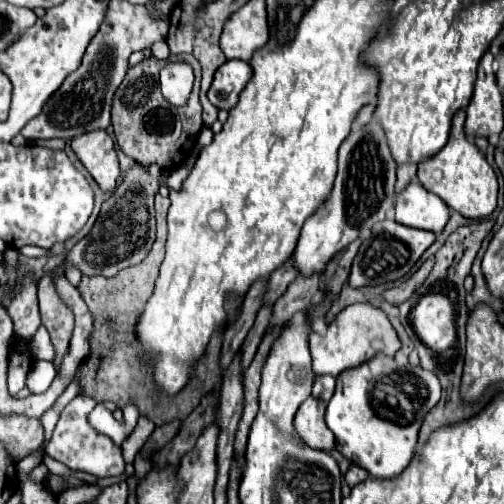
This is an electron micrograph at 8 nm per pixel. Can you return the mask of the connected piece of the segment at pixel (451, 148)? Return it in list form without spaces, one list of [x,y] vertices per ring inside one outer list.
[[[466,112],[454,114],[448,144],[430,160],[418,166],[418,178],[428,192],[440,196],[450,208],[460,212],[464,218],[486,218],[496,208],[498,180],[492,166],[478,150],[478,146],[468,142],[468,138],[464,136],[464,118],[466,118]]]

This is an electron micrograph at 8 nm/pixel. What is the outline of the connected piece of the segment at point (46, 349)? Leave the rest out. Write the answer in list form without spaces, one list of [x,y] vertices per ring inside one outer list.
[[[40,326],[38,332],[34,334],[34,338],[30,342],[30,352],[32,354],[44,354],[44,360],[52,360],[52,356],[56,356],[52,340],[50,340],[50,336],[48,336],[44,326]]]

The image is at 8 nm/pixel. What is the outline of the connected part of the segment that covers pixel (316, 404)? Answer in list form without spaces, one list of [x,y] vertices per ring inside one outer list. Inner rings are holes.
[[[310,396],[298,408],[294,418],[294,428],[306,446],[318,448],[322,452],[330,452],[334,450],[336,440],[324,422],[324,410],[326,410],[324,402]]]

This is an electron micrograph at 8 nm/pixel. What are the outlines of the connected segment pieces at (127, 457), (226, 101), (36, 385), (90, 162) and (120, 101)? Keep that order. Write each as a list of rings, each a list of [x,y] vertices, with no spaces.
[[[140,418],[138,420],[138,426],[134,428],[134,432],[122,444],[122,452],[124,452],[124,462],[126,464],[132,464],[134,462],[136,454],[140,452],[140,448],[144,446],[144,442],[152,434],[152,430],[154,430],[154,424],[148,418]]]
[[[226,60],[214,74],[208,90],[208,100],[220,110],[232,110],[238,104],[240,92],[252,80],[252,68],[242,60]]]
[[[44,360],[34,362],[32,370],[28,374],[28,382],[26,382],[28,390],[34,394],[44,392],[50,386],[50,382],[54,380],[54,376],[56,376],[56,368],[52,362],[44,362]]]
[[[106,130],[86,132],[70,142],[74,154],[96,180],[102,192],[112,192],[120,176],[118,156],[114,150],[114,140]]]
[[[186,56],[188,64],[192,64],[196,82],[190,100],[180,106],[178,110],[164,100],[158,88],[158,72],[168,64],[168,60],[158,60],[158,58],[148,58],[136,64],[134,68],[128,70],[124,82],[118,86],[114,100],[112,100],[112,126],[116,134],[116,142],[120,144],[122,152],[130,156],[134,162],[142,166],[160,166],[160,170],[170,172],[178,168],[192,152],[194,144],[198,138],[198,132],[202,130],[202,106],[198,100],[200,92],[200,64],[192,58]]]

